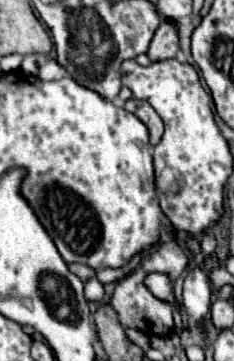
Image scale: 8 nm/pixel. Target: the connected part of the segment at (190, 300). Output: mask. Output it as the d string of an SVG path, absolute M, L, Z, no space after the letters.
M201 268L189 270L183 282L183 304L189 312L189 322L197 324L211 308L211 288Z

